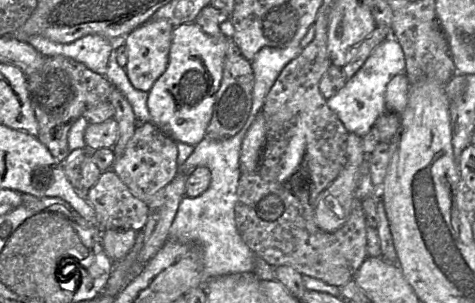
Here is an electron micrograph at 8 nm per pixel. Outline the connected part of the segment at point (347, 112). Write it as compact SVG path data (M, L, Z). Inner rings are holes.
M388 35L371 52L356 74L347 80L344 87L326 100L327 105L348 132L363 137L375 125L378 117L386 112L384 98L386 86L394 76L405 72L405 66L405 56L401 45L392 35Z

